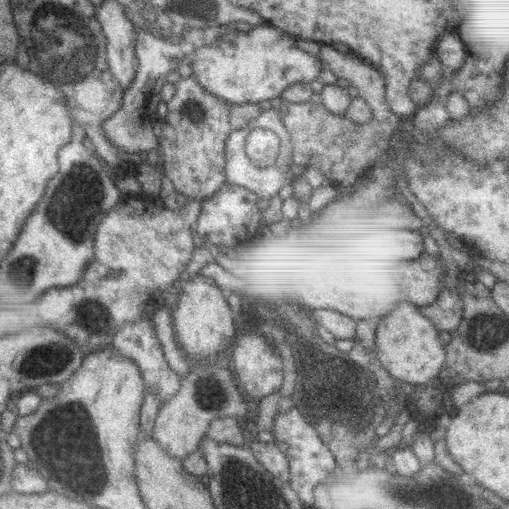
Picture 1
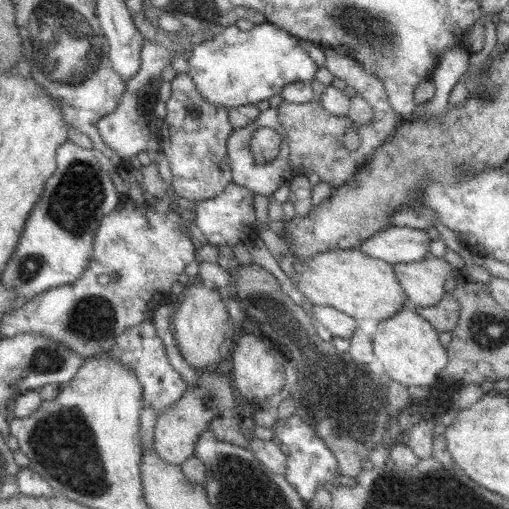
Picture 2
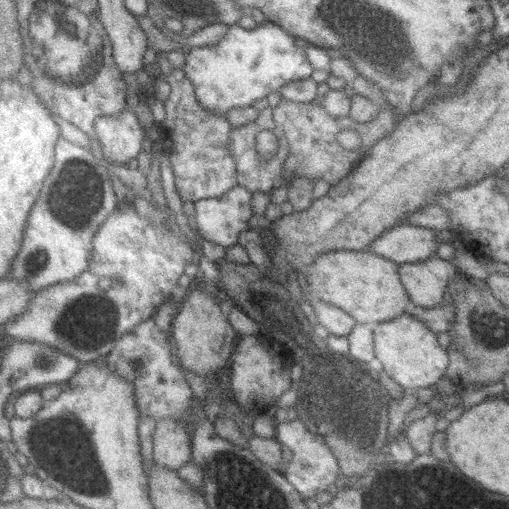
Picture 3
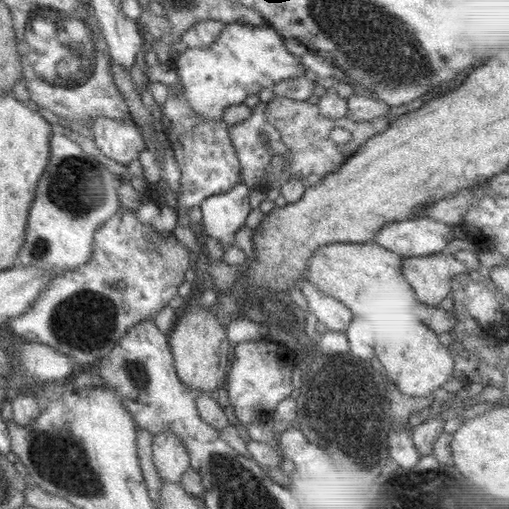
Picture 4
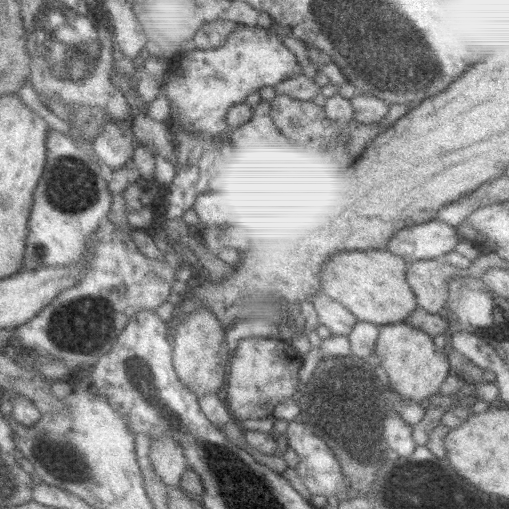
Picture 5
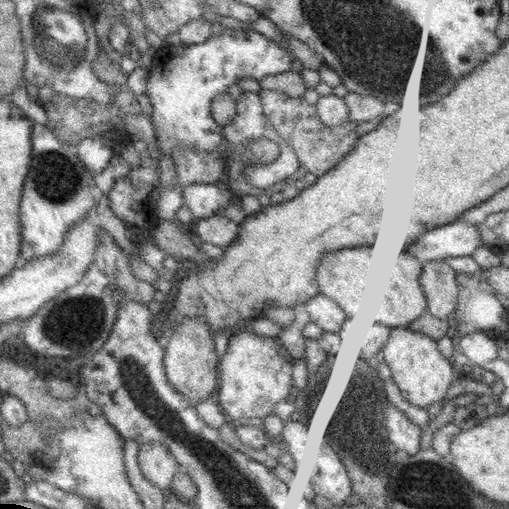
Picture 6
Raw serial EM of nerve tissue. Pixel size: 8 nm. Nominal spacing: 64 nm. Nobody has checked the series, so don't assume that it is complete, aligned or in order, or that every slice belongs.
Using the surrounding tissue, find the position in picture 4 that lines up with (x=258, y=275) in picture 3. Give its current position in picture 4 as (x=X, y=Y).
(x=255, y=275)

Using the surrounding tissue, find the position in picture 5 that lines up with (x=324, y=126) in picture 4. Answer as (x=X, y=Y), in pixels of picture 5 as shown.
(x=330, y=128)

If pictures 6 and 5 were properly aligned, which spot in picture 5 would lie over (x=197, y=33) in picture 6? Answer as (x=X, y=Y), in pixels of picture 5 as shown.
(x=212, y=37)

